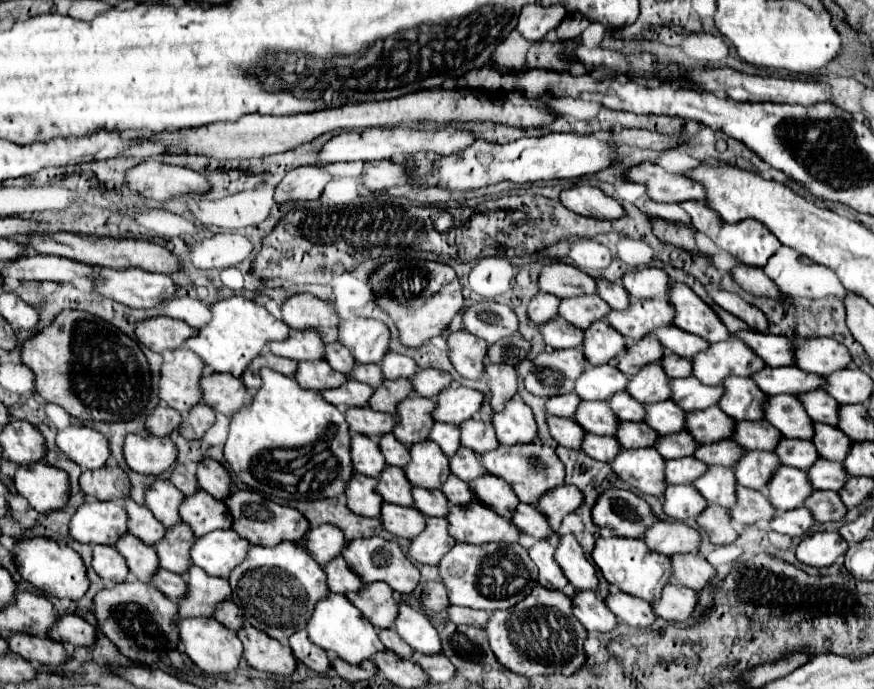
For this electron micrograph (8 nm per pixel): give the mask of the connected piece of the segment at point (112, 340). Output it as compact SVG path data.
M86 311L58 313L48 327L22 343L20 357L36 375L34 391L76 419L132 419L142 413L150 393L150 371L138 343Z

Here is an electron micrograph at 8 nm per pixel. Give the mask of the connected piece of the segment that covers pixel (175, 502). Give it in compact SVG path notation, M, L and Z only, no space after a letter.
M156 479L144 495L144 505L154 513L154 517L164 523L164 527L172 527L180 521L178 507L184 495L166 479Z

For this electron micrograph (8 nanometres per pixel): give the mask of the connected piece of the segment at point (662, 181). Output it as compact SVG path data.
M640 163L636 167L630 167L626 175L630 177L630 181L646 185L648 195L654 201L682 203L688 199L694 199L694 201L706 199L706 189L698 181L692 181L684 175L668 173L654 163Z

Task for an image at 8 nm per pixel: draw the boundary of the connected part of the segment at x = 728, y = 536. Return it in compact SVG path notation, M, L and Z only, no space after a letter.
M708 505L706 511L698 515L696 523L700 525L700 529L708 535L710 543L714 545L728 545L738 537L738 533L730 527L730 515L728 515L728 509L724 507Z

